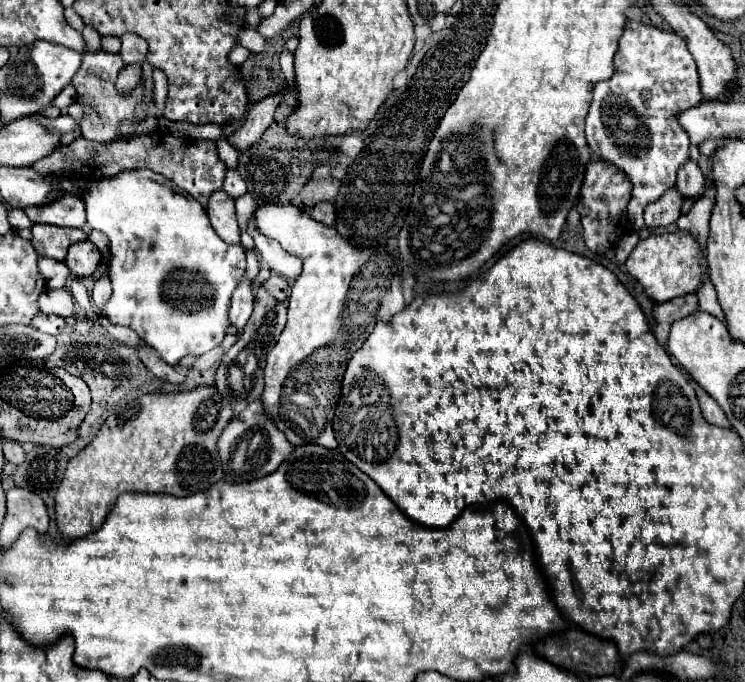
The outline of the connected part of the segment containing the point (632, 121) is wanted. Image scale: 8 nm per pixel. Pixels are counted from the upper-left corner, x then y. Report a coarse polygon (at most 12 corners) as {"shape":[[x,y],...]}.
{"shape":[[626,23],[586,117],[594,159],[630,179],[628,219],[690,159],[702,101],[684,39]]}

